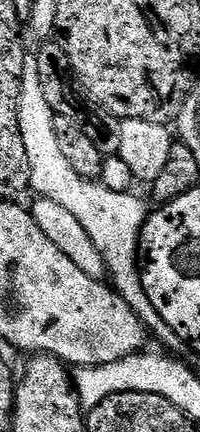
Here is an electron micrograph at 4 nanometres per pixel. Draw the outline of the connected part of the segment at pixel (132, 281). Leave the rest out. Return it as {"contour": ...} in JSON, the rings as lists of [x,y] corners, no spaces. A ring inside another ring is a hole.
{"contour":[[[28,58],[24,62],[18,117],[20,118],[20,134],[24,138],[24,150],[28,154],[30,188],[33,191],[38,191],[39,197],[60,202],[60,206],[64,206],[64,210],[71,211],[79,219],[80,226],[84,226],[84,230],[88,230],[88,238],[92,238],[92,242],[96,242],[96,248],[100,250],[106,263],[109,283],[114,291],[120,294],[120,298],[124,298],[124,302],[128,302],[128,306],[132,306],[132,310],[141,318],[153,339],[155,336],[162,344],[181,345],[183,341],[180,334],[176,334],[172,330],[172,326],[168,326],[168,322],[164,322],[164,318],[160,318],[160,314],[156,314],[156,306],[152,306],[152,302],[148,302],[148,294],[144,290],[142,270],[138,258],[138,239],[148,215],[148,207],[146,208],[145,202],[140,197],[134,196],[133,191],[108,190],[108,186],[104,186],[98,180],[89,180],[80,174],[76,174],[76,170],[72,170],[72,165],[64,159],[64,154],[60,154],[60,142],[56,142],[56,130],[54,129],[54,111],[51,110],[48,101],[44,98],[44,90],[40,90],[38,61],[34,58]]]}

